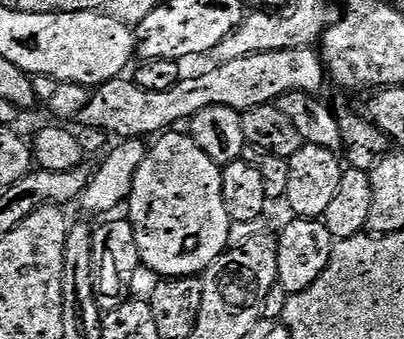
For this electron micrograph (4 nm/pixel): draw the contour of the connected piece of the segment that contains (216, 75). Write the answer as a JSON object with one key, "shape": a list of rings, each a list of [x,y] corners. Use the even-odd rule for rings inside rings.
{"shape":[[[312,48],[298,50],[271,50],[244,52],[241,58],[232,58],[217,70],[208,70],[201,78],[188,78],[169,90],[143,90],[128,76],[110,80],[89,97],[86,108],[79,116],[92,130],[117,134],[120,140],[144,140],[147,134],[163,135],[171,131],[175,122],[191,120],[196,114],[212,106],[229,106],[239,112],[256,106],[275,103],[285,94],[301,90],[319,95],[326,83],[324,59]]]}

